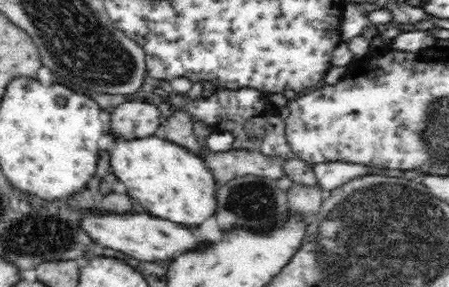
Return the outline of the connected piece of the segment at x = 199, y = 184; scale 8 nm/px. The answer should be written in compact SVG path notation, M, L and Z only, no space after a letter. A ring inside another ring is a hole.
M155 135L132 141L114 139L110 163L118 179L128 187L128 195L154 217L182 225L200 225L218 209L216 195L219 188L211 169L202 157L176 143Z

